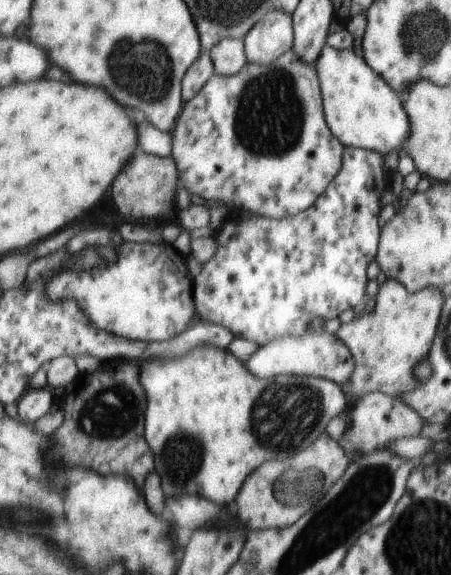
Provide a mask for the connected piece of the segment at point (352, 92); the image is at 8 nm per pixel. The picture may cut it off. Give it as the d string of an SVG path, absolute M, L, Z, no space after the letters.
M328 44L313 64L316 64L318 80L324 80L323 112L328 112L328 124L332 124L332 132L340 136L340 142L345 147L360 148L385 155L392 150L399 151L404 142L411 138L411 117L404 108L401 94L393 89L367 61L357 56L354 50L338 50Z

